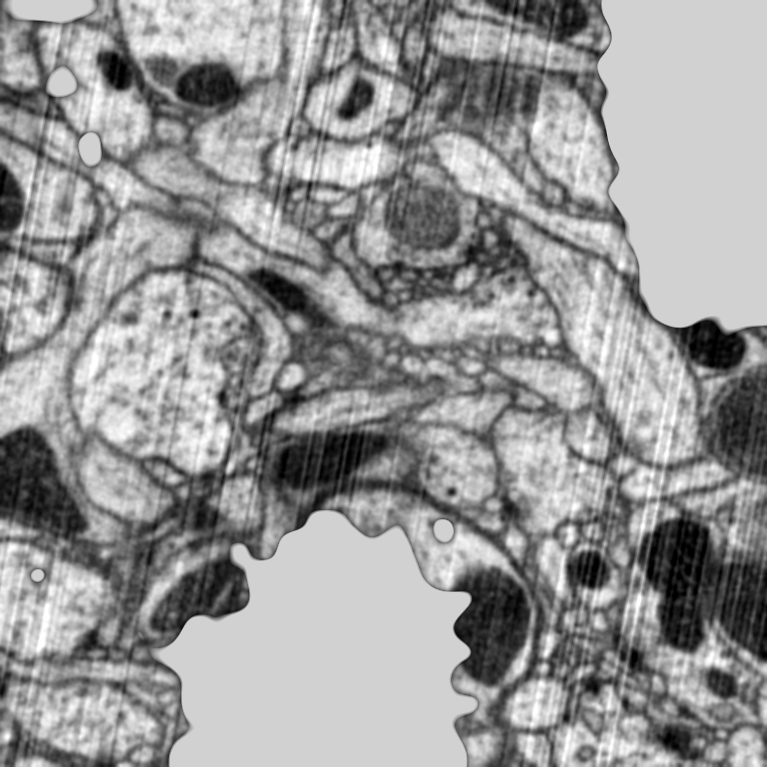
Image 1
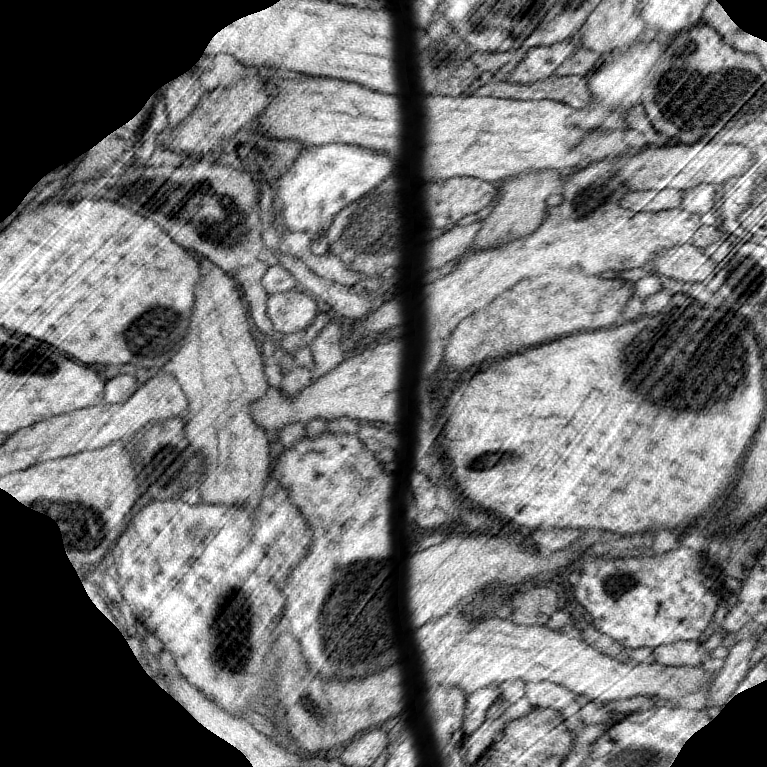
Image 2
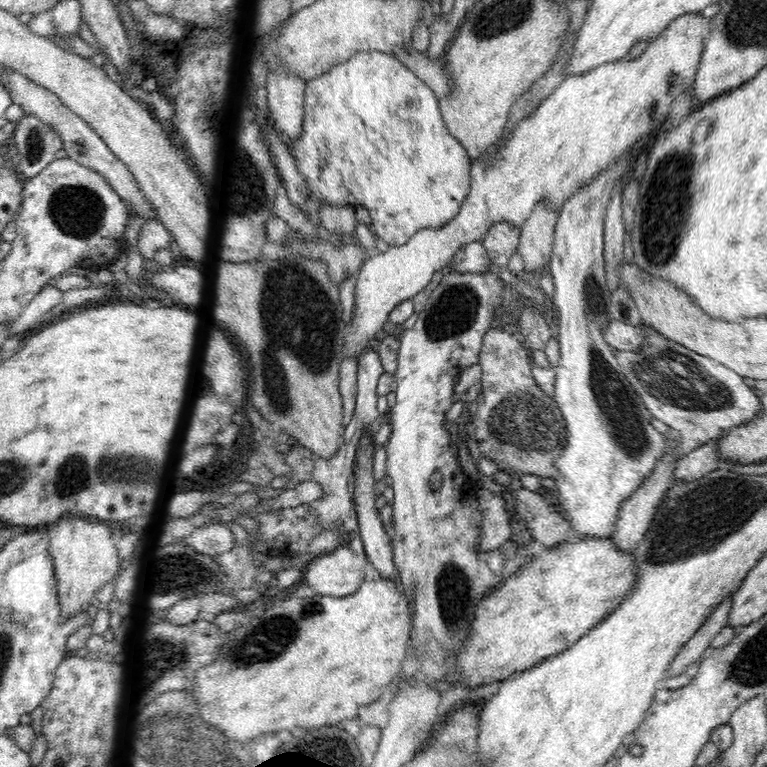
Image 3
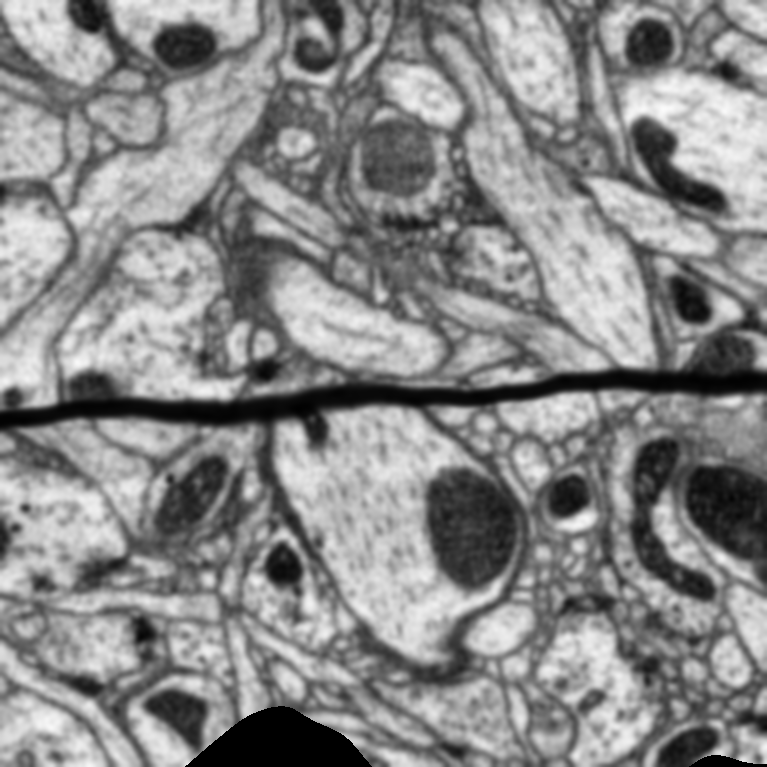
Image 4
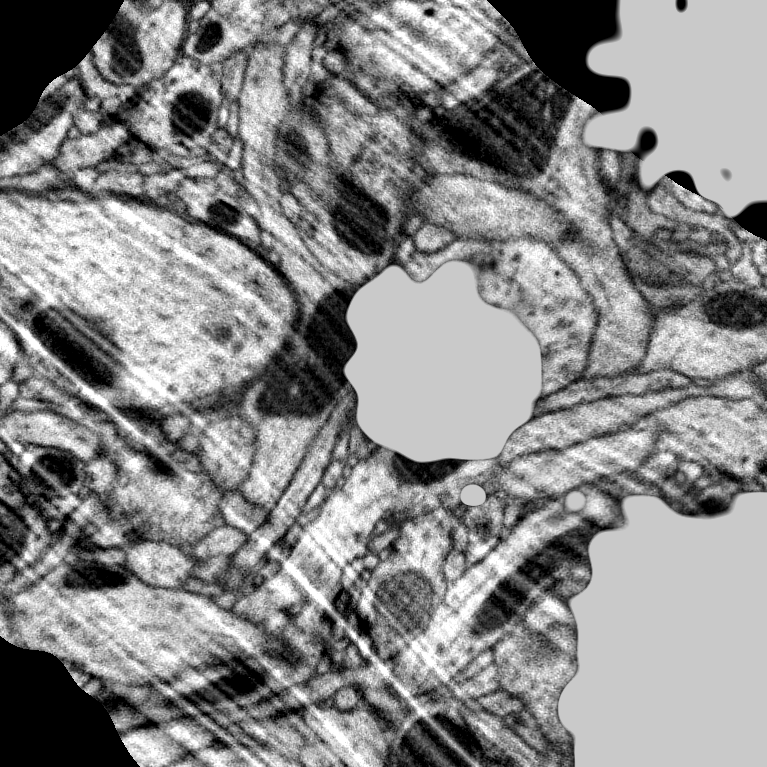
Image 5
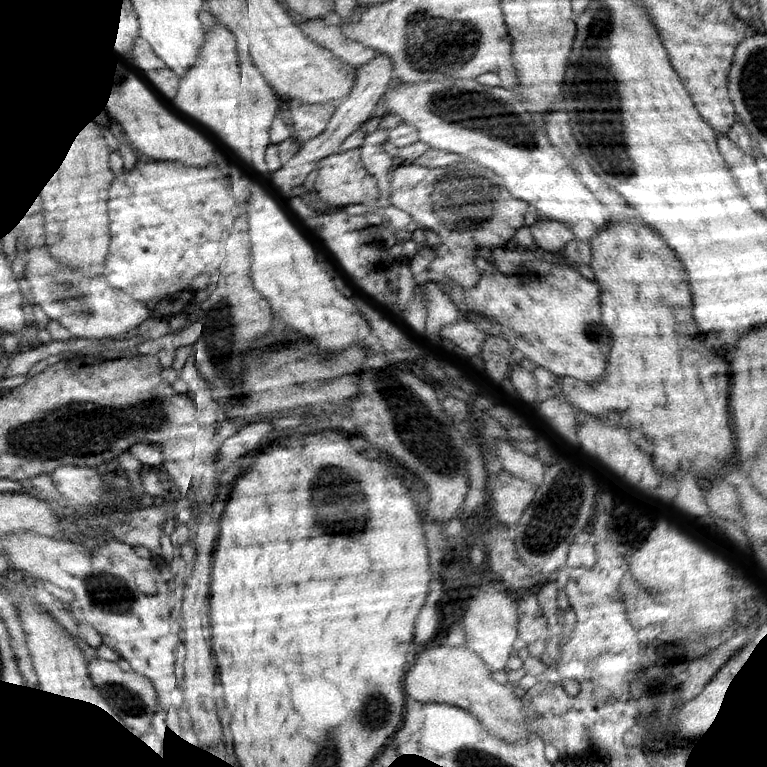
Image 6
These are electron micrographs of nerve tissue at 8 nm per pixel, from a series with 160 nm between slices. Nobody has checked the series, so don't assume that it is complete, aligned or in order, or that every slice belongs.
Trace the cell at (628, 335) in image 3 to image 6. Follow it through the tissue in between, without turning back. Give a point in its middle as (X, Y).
(374, 78)

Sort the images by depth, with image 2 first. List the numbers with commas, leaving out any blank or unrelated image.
2, 4, 1, 5, 3, 6

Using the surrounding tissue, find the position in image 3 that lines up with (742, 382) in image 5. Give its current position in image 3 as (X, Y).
(591, 42)

